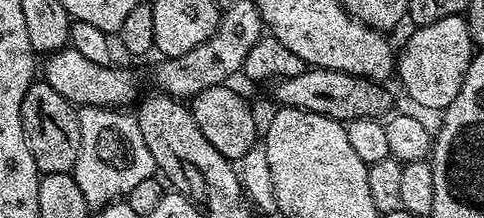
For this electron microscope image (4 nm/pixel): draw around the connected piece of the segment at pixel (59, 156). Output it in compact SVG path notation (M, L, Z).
M35 80L30 83L28 92L24 92L20 116L26 143L32 152L32 160L36 160L39 175L71 173L80 156L80 120L74 105L44 80Z

